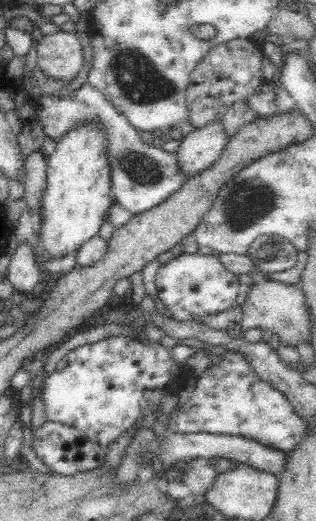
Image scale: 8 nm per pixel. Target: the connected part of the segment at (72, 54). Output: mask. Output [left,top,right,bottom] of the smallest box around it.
[36,32,83,82]

